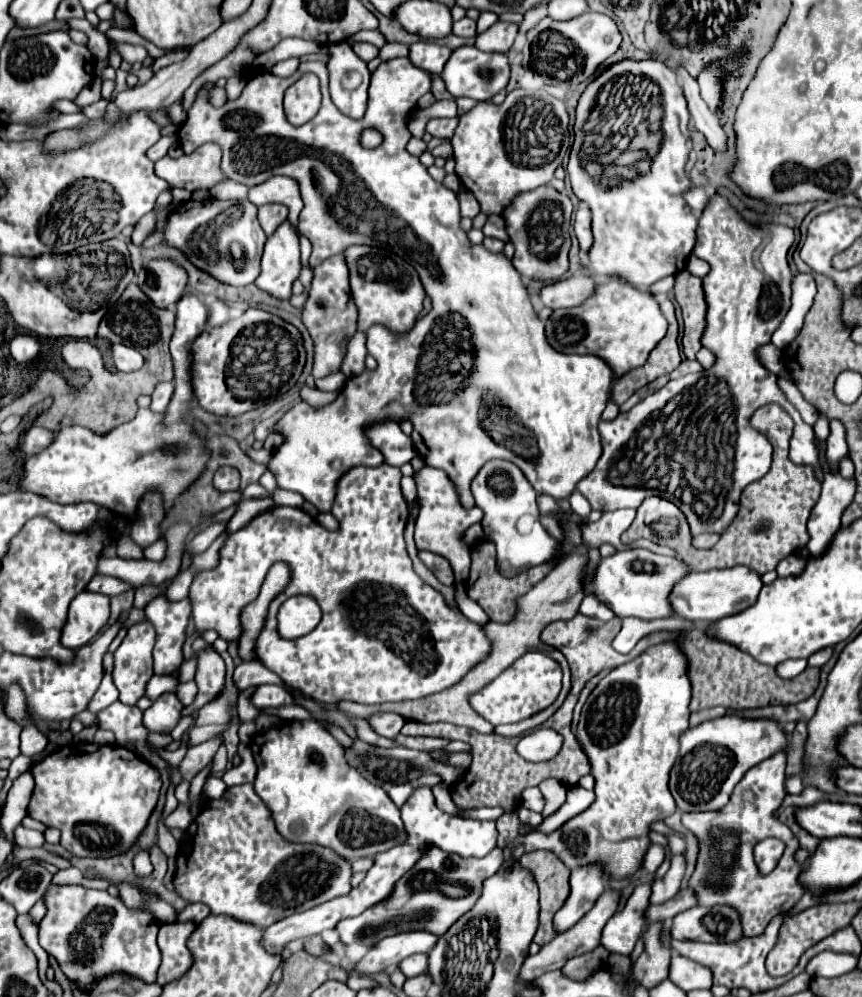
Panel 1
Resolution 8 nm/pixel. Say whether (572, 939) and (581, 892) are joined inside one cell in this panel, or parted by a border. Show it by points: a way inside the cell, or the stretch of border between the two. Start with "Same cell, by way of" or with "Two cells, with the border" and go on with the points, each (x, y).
Two cells, with the border (559, 934), (576, 925), (592, 909), (598, 897), (607, 888)

